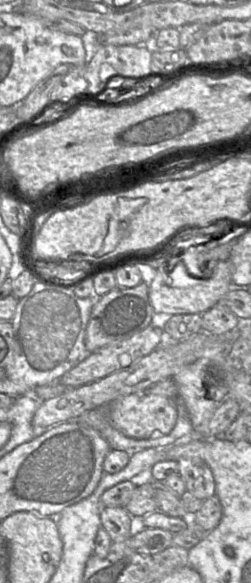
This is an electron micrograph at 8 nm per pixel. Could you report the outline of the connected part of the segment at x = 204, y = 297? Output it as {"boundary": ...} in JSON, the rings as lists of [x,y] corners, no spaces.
{"boundary":[[[219,260],[210,272],[202,278],[191,276],[182,262],[178,262],[174,269],[167,272],[165,262],[158,269],[156,276],[149,286],[149,300],[155,313],[169,315],[203,314],[211,309],[219,300],[233,288],[231,279],[231,263]]]}

